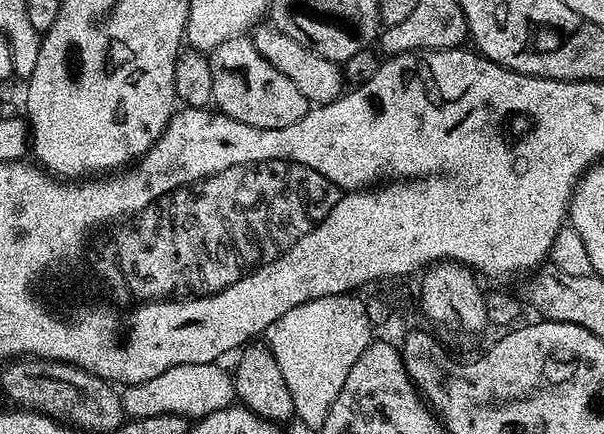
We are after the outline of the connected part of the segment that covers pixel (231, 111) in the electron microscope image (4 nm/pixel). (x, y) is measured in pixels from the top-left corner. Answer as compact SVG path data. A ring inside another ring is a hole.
M241 36L218 44L211 50L208 62L213 81L212 101L219 113L242 124L267 130L281 130L302 120L302 116L308 114L308 98L302 96L293 81L278 72L278 69L258 52L251 37Z

